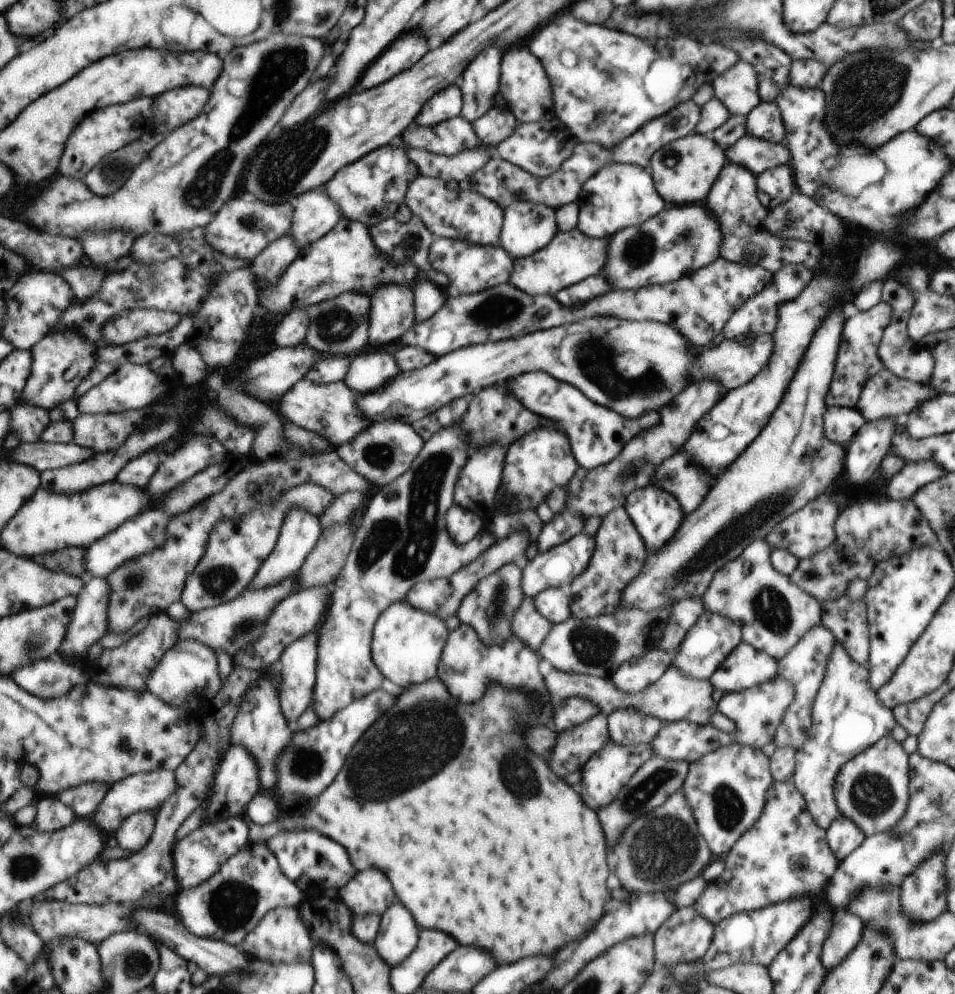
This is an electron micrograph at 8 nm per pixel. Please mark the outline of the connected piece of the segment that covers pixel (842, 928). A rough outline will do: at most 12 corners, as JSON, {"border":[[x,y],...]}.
{"border":[[843,912],[823,947],[822,966],[836,969],[860,942],[864,925]]}

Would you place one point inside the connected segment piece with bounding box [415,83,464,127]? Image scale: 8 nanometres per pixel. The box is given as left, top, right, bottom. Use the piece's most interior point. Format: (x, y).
(444, 106)

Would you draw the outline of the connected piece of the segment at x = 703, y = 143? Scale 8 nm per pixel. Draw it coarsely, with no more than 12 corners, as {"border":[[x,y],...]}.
{"border":[[711,136],[656,150],[650,174],[668,205],[704,204],[726,164]]}

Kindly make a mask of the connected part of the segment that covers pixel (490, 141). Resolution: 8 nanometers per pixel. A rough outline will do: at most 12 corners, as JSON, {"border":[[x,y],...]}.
{"border":[[508,109],[488,110],[472,122],[484,147],[511,136],[517,119]]}

